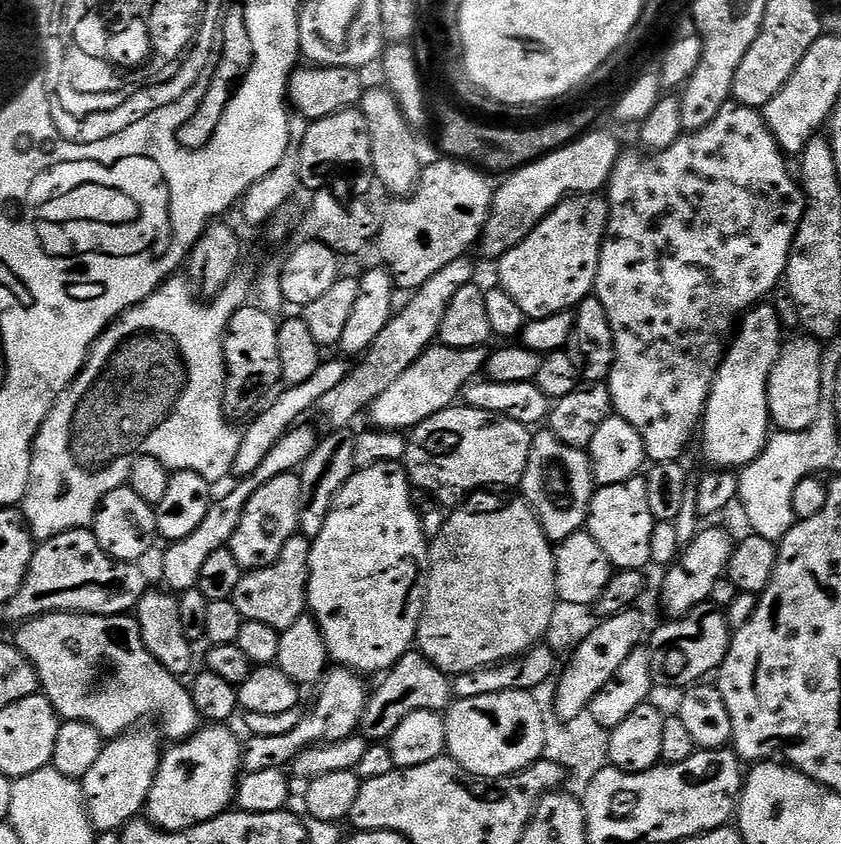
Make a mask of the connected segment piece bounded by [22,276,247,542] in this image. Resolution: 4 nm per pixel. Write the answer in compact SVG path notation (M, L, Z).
M242 276L232 277L219 295L209 302L200 301L196 297L195 291L185 277L169 277L164 281L163 286L154 290L154 294L150 294L150 298L146 298L141 304L135 304L133 308L123 312L119 318L105 328L96 343L92 345L92 350L88 353L88 361L84 363L84 369L77 374L76 381L56 399L56 405L52 407L50 414L42 422L36 440L32 443L28 492L22 501L22 511L24 520L28 523L28 530L32 533L33 541L43 542L75 528L91 529L102 498L106 498L106 494L110 494L110 490L118 490L127 485L132 469L132 460L129 458L138 456L158 458L158 462L162 462L162 466L166 466L169 473L193 472L194 474L202 474L202 478L206 478L210 482L224 480L227 476L229 478L233 475L241 433L232 429L235 428L233 421L229 420L228 415L224 413L224 379L227 376L224 336L230 318L247 301L245 298L246 282Z

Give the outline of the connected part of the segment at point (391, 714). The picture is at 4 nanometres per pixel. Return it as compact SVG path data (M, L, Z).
M419 650L408 651L402 659L389 668L384 680L367 697L367 704L361 716L359 735L365 738L391 738L398 730L402 718L410 718L418 710L443 713L453 703L452 680L449 673L430 662Z

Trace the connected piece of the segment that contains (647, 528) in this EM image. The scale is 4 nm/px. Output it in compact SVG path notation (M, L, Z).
M646 479L627 480L621 484L605 484L592 493L586 530L602 546L602 554L613 569L647 569L652 564L650 538L658 521L650 514L650 498L646 498Z

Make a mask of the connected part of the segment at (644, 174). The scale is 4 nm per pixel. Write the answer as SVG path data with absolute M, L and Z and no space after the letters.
M730 102L722 106L722 110L718 110L718 118L714 118L710 126L702 126L702 130L680 135L677 141L664 151L655 154L637 151L625 151L620 155L612 171L612 177L608 179L606 189L608 229L600 247L600 265L594 295L602 302L614 334L616 361L612 363L612 373L606 381L612 395L612 411L626 422L630 422L630 426L634 426L638 434L642 434L648 460L652 464L665 464L671 460L681 459L684 447L692 440L692 431L695 428L697 431L701 427L704 407L716 371L720 368L720 361L723 360L730 337L737 327L738 318L743 317L748 309L767 301L768 295L776 287L781 287L790 258L790 246L794 242L794 234L804 213L804 194L793 173L792 176L788 173L788 164L784 161L787 160L786 154L766 126L763 115L757 109L748 108L744 104Z

